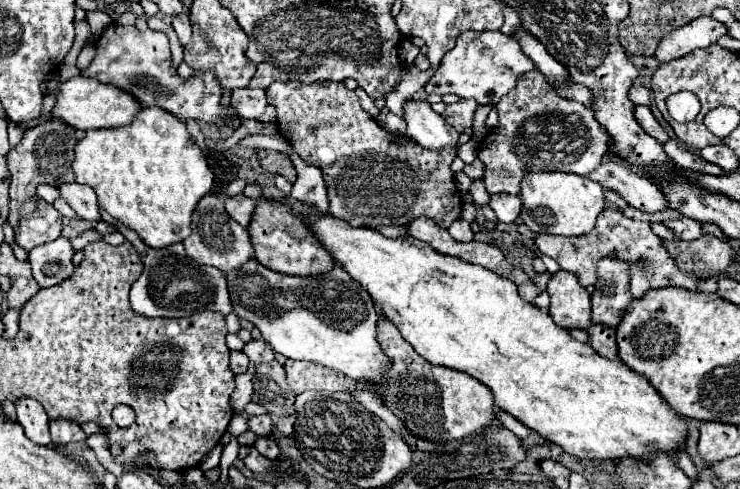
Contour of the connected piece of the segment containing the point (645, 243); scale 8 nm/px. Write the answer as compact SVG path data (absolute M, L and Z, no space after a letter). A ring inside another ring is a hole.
M606 208L600 212L596 218L596 230L582 234L582 236L550 236L550 234L540 234L536 240L536 248L554 258L562 270L572 272L582 286L590 286L596 282L596 264L598 258L604 258L608 254L616 254L620 260L624 260L630 266L630 292L634 298L642 298L642 292L654 290L654 288L664 288L664 286L680 286L686 290L696 290L696 282L692 276L684 276L676 264L672 264L672 258L664 248L660 248L660 238L652 234L648 222L638 222L622 216L620 210Z

